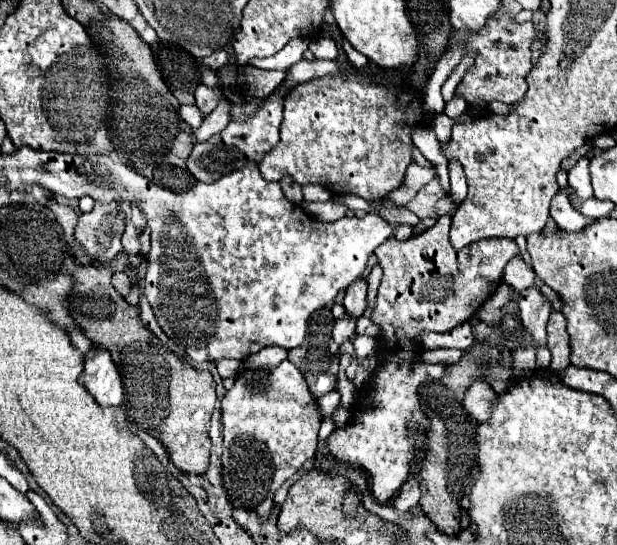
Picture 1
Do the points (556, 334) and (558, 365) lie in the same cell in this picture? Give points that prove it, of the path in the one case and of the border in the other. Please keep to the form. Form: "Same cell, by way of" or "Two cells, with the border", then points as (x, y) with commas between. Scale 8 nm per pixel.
Same cell, by way of (562, 346)

